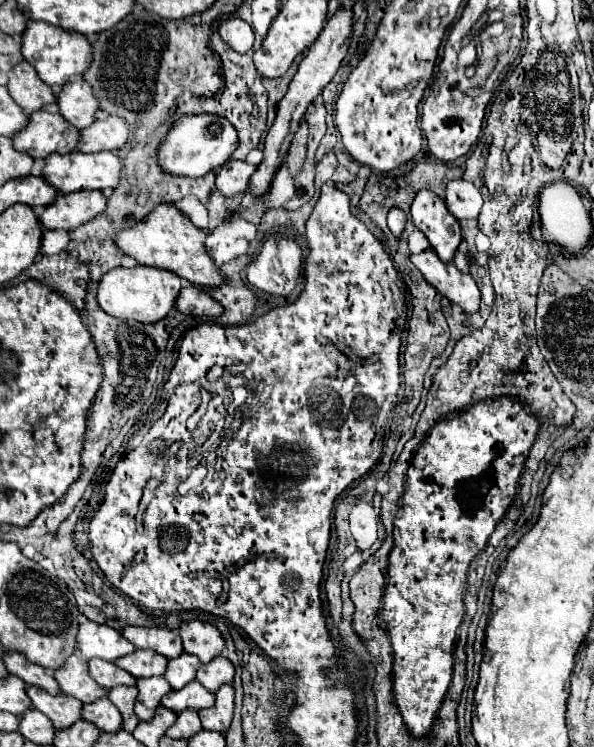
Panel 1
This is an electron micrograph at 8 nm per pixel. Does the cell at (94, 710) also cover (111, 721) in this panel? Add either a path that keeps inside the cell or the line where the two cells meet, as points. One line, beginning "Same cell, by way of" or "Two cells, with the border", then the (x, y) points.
Same cell, by way of (105, 715), (109, 722)

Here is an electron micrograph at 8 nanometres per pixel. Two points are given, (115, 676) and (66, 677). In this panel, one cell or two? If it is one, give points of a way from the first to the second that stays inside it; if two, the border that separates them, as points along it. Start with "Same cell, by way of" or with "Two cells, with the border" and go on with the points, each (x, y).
Two cells, with the border (88, 659), (88, 671), (91, 678), (101, 688), (108, 691)

